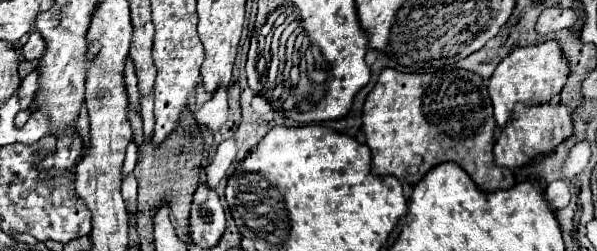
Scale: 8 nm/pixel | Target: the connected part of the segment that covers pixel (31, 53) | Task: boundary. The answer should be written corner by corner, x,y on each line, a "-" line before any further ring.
33,31
31,35
29,35
29,41
25,43
25,47
23,47
23,57
27,59
27,61
33,61
33,59
39,59
41,55
43,55
43,49
45,47
45,43
43,43
43,37
37,33
37,31

